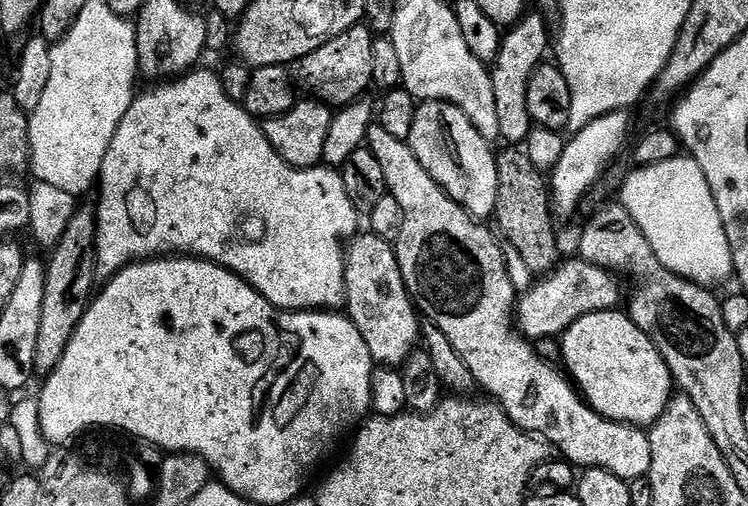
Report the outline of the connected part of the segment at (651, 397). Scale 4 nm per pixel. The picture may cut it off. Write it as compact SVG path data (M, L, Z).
M627 311L586 314L562 333L562 343L567 375L599 416L619 425L651 426L672 400L671 370L652 339L638 330Z

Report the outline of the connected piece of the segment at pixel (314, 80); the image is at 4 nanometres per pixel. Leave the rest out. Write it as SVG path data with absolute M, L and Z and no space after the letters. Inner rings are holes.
M363 23L356 24L350 30L338 34L326 46L318 46L314 54L306 54L306 58L297 60L291 69L293 81L297 89L304 88L309 97L315 98L329 106L355 104L365 95L367 88L373 87L372 61L374 33Z

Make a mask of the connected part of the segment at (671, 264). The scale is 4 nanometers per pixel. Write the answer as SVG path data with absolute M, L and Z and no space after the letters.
M691 158L658 162L645 168L633 167L620 188L619 203L638 222L638 230L646 234L646 242L654 250L658 262L675 276L683 276L695 284L713 286L732 280L732 251L714 202L710 182L702 174L702 166Z

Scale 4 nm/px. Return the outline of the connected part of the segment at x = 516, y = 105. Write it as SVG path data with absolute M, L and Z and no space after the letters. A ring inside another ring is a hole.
M529 11L523 18L503 33L496 59L490 65L494 86L494 106L498 109L500 140L508 146L520 146L527 141L534 127L530 106L526 106L526 90L538 65L545 63L550 52L548 24L539 11Z

